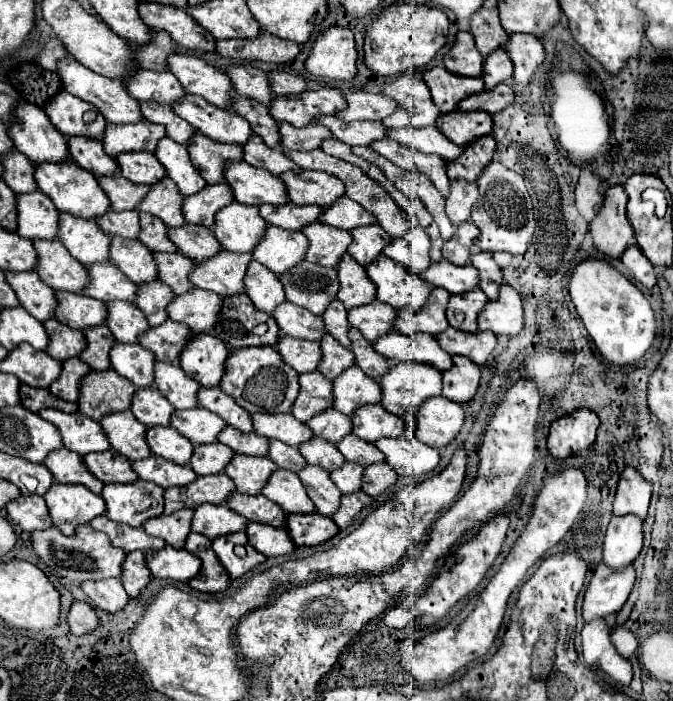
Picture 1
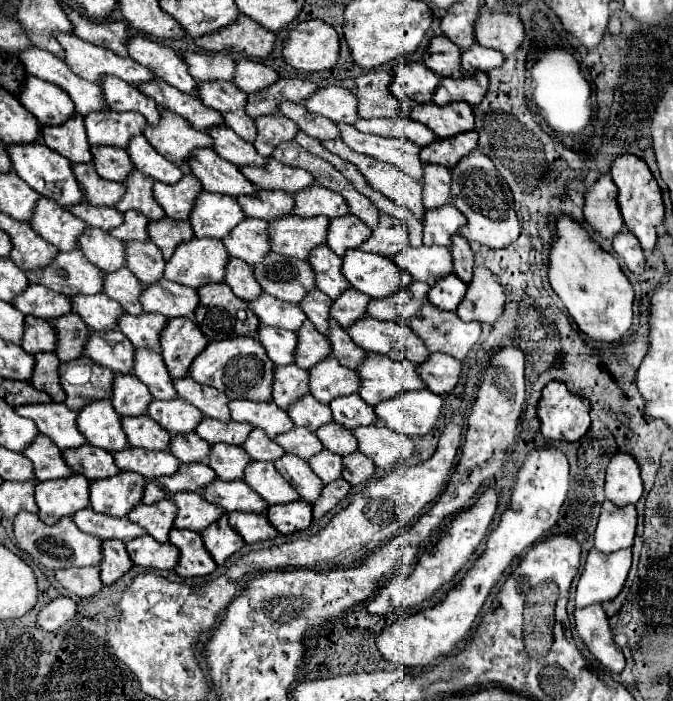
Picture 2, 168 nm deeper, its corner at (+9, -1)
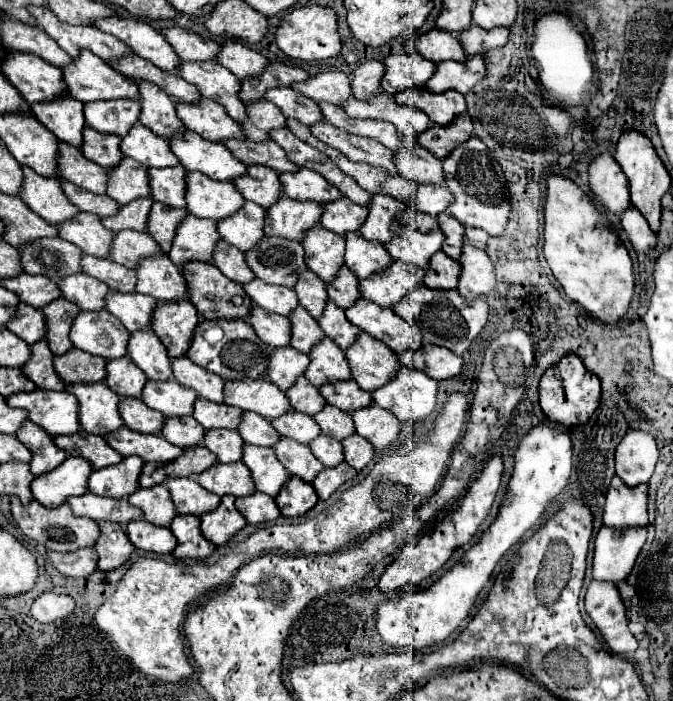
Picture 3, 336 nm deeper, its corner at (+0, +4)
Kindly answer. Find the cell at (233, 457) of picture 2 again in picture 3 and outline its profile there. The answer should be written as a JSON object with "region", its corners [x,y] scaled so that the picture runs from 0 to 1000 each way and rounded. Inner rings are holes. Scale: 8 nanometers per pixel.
{"region":[[[309,615],[303,635],[327,660],[351,660],[363,646],[363,626],[351,615]]]}

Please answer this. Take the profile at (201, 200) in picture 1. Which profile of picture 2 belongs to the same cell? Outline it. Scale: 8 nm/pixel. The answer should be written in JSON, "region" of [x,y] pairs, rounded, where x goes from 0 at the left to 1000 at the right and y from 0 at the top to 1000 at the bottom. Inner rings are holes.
{"region":[[[275,248],[263,262],[242,262],[230,260],[227,262],[227,280],[242,297],[245,308],[257,314],[278,314],[287,285],[299,274],[299,260],[287,248]]]}

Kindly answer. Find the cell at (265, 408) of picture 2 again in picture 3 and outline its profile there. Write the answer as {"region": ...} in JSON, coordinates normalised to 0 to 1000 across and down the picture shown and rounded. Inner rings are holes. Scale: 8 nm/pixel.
{"region":[[[360,541],[354,546],[336,544],[333,575],[342,581],[357,581],[360,586],[377,586],[398,601],[434,583],[425,561],[395,541]]]}

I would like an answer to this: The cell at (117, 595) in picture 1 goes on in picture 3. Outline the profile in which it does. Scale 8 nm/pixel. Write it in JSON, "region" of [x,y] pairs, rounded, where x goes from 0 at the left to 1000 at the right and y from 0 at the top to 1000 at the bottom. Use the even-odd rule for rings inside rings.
{"region":[[[134,780],[116,783],[110,789],[71,786],[71,795],[95,823],[107,823],[107,826],[128,826],[143,815],[143,806],[146,806],[146,789],[143,783],[134,783]]]}

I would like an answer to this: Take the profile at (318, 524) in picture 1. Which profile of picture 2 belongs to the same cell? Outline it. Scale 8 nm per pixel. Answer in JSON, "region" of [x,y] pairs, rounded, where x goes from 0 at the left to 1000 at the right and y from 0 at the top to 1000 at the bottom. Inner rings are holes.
{"region":[[[441,713],[429,719],[409,719],[397,725],[397,739],[418,762],[432,762],[462,748],[465,742],[462,719],[453,719],[453,713]]]}

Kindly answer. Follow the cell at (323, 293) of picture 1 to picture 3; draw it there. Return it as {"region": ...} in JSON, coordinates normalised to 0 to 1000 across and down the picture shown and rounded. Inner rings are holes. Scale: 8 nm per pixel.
{"region":[[[395,338],[377,358],[366,361],[366,375],[392,404],[437,409],[443,395],[458,387],[452,364],[446,347]]]}

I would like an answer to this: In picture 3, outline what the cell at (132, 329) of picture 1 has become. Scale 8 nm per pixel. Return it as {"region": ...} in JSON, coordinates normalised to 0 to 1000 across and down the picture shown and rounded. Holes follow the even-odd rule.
{"region":[[[128,389],[104,392],[98,398],[86,401],[86,409],[92,421],[116,435],[122,444],[152,444],[158,441],[158,421],[163,418],[163,409]]]}

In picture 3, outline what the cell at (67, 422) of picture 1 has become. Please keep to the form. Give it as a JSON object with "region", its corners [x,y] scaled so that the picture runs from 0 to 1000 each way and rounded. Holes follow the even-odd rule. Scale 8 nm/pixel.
{"region":[[[53,555],[48,561],[27,561],[9,569],[15,581],[30,581],[42,586],[42,595],[56,595],[59,609],[68,612],[71,621],[110,621],[119,615],[116,601],[116,572],[107,561],[92,558],[62,558]]]}

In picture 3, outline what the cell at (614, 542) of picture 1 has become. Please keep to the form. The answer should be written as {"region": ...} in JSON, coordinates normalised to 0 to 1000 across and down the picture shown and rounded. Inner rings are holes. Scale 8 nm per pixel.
{"region":[[[918,678],[909,683],[900,703],[897,749],[915,757],[933,757],[939,752],[963,749],[963,692],[930,695]]]}

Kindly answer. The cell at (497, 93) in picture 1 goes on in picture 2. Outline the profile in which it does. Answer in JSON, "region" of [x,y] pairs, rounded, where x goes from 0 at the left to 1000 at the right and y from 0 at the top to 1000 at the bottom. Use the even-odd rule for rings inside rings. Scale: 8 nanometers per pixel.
{"region":[[[703,103],[703,108],[691,108],[685,114],[655,111],[655,126],[649,126],[649,137],[643,137],[643,146],[658,151],[676,143],[688,143],[706,151],[718,143],[724,123],[727,123],[727,111],[721,103]]]}

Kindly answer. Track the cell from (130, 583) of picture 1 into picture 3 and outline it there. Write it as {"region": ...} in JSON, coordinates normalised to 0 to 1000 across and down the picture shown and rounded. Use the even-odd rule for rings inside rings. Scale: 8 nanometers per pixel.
{"region":[[[146,746],[149,749],[149,769],[143,775],[146,786],[146,812],[149,815],[169,815],[193,797],[199,777],[193,775],[187,757],[172,746]]]}

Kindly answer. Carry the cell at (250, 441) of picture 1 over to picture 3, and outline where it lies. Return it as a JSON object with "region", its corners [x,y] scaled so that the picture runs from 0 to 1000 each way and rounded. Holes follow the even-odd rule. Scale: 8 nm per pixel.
{"region":[[[294,569],[288,575],[288,592],[285,592],[303,612],[354,612],[360,603],[360,586],[342,578],[324,578],[303,569]]]}

